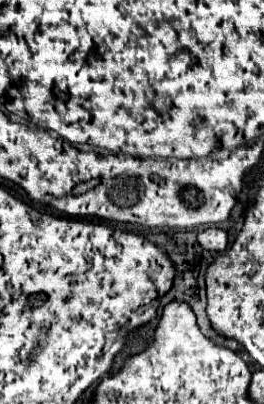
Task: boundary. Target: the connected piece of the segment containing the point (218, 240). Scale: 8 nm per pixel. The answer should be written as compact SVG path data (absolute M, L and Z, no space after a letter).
M205 228L197 234L197 242L205 248L205 250L217 250L217 252L223 252L229 244L229 238L227 238L227 232L221 230L221 228Z

